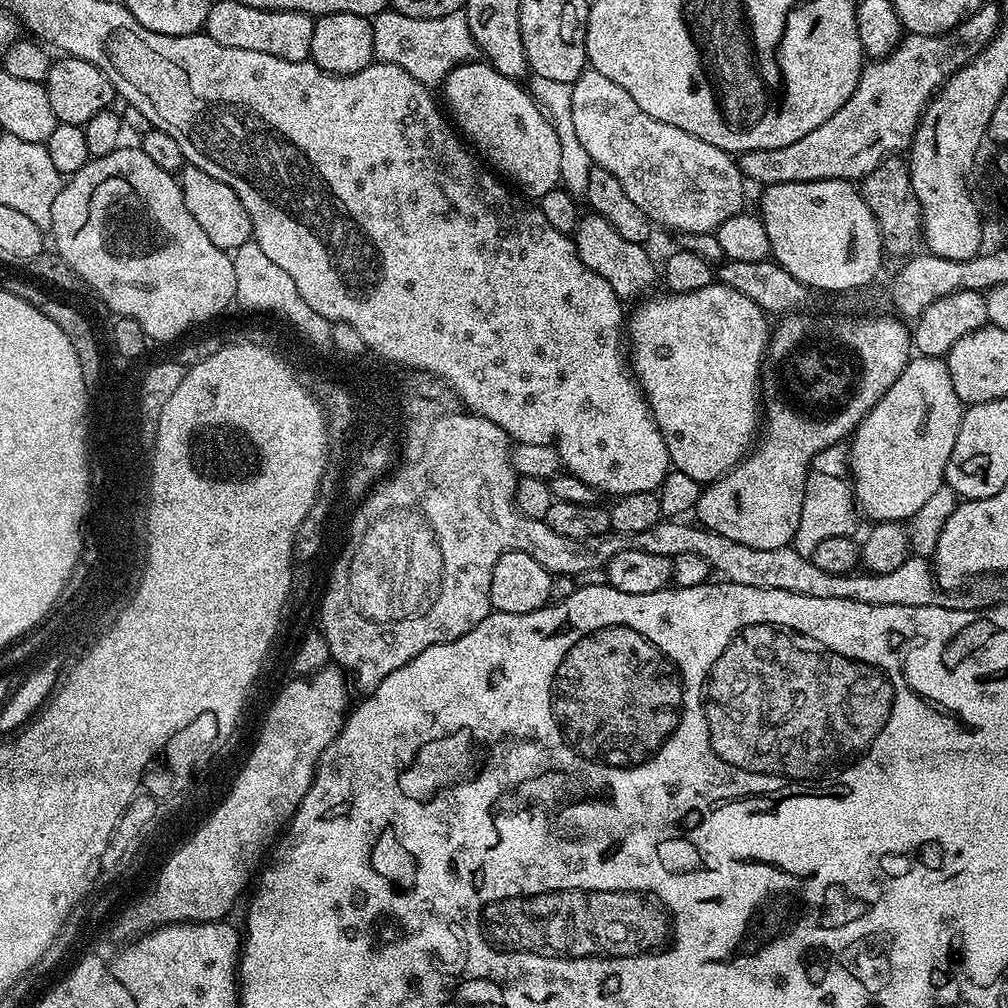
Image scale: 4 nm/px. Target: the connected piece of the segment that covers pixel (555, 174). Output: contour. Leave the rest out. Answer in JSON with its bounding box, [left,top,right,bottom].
[442,63,562,198]

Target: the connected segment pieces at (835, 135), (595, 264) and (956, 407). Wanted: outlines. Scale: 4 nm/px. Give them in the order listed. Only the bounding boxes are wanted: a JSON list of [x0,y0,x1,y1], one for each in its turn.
[[738,2,1001,186],[574,213,658,299],[848,355,962,522]]

